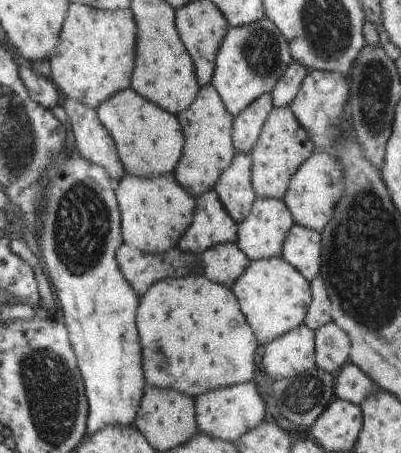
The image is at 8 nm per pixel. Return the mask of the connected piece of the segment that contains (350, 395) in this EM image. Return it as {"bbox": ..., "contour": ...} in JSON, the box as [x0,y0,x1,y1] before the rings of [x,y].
{"bbox":[335,362,376,406],"contour":[[[350,362],[335,374],[336,398],[351,402],[356,406],[360,406],[376,388],[373,380],[366,376],[358,366]]]}

